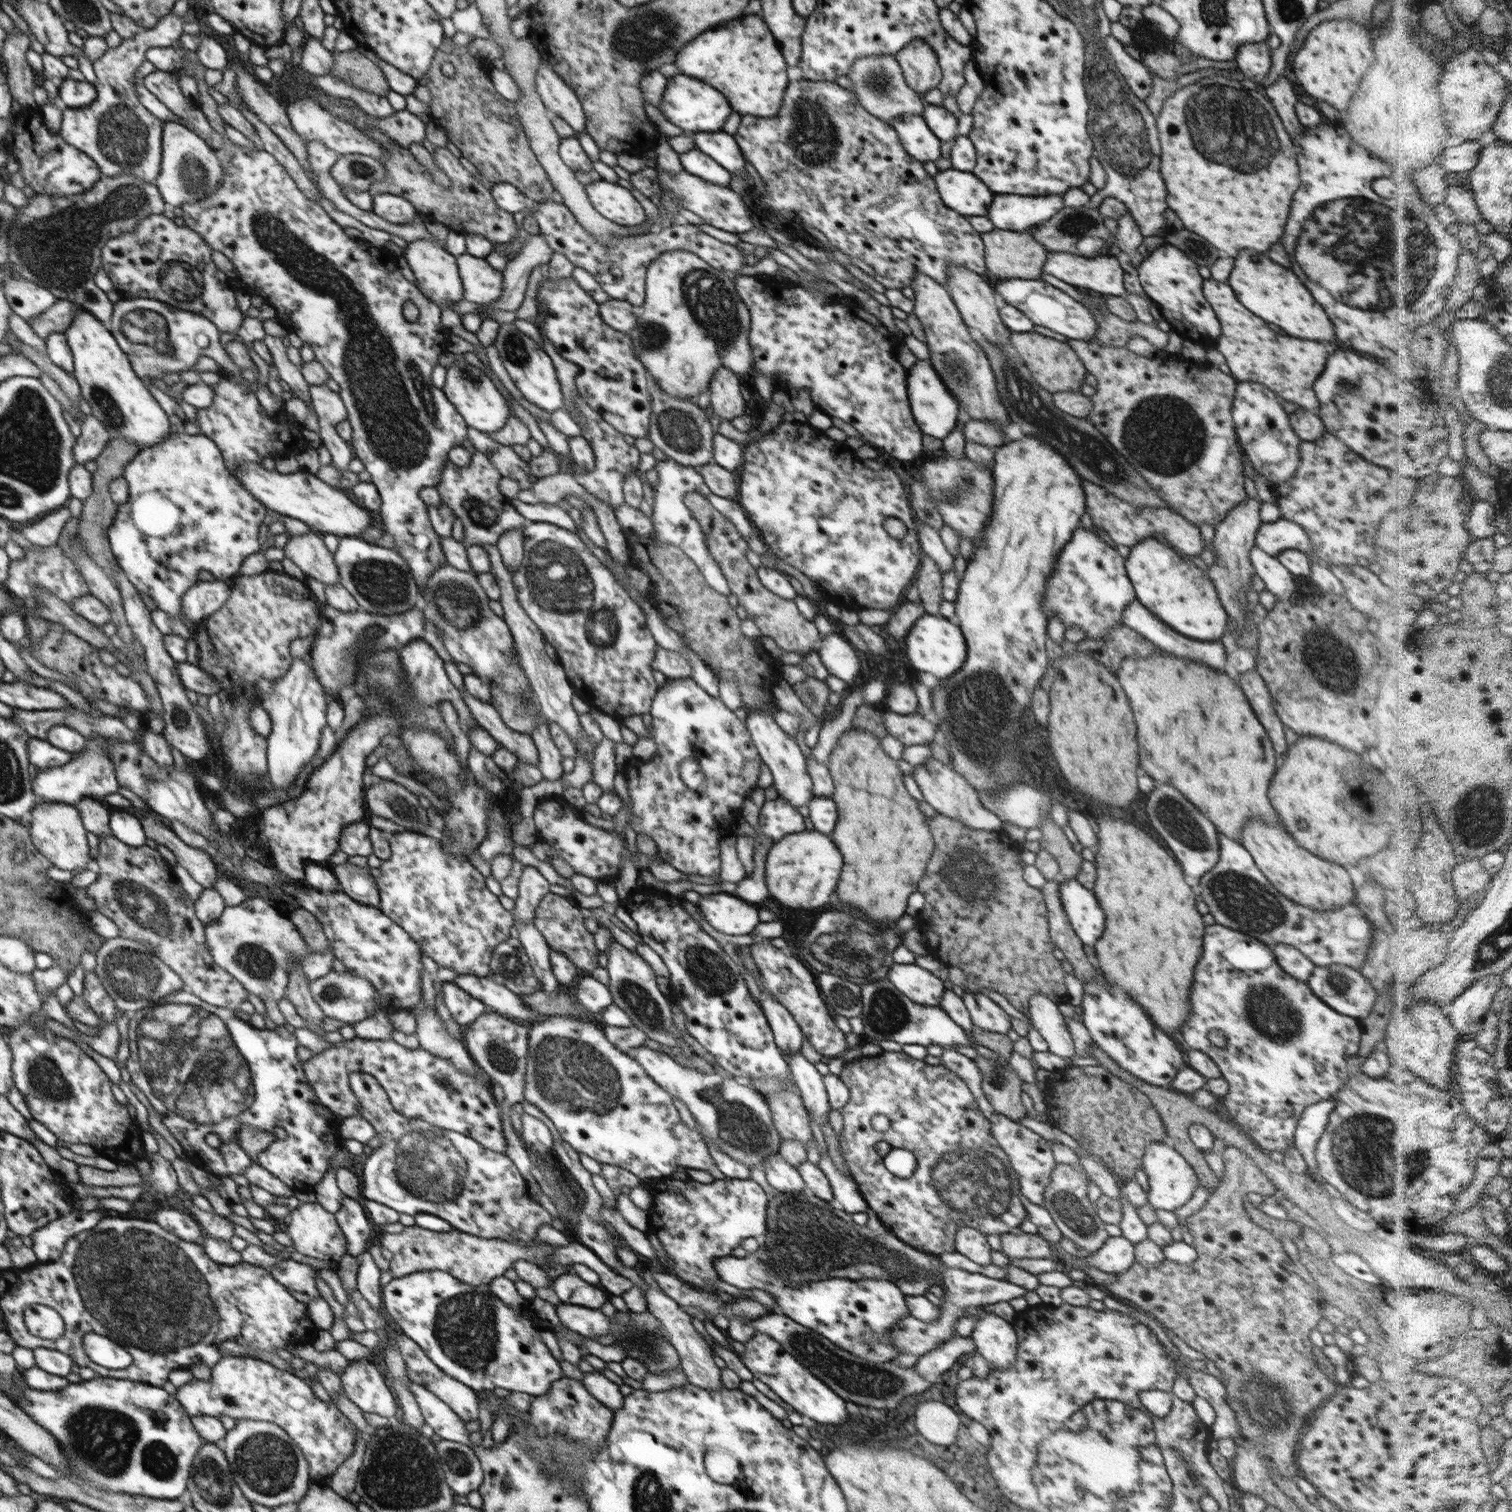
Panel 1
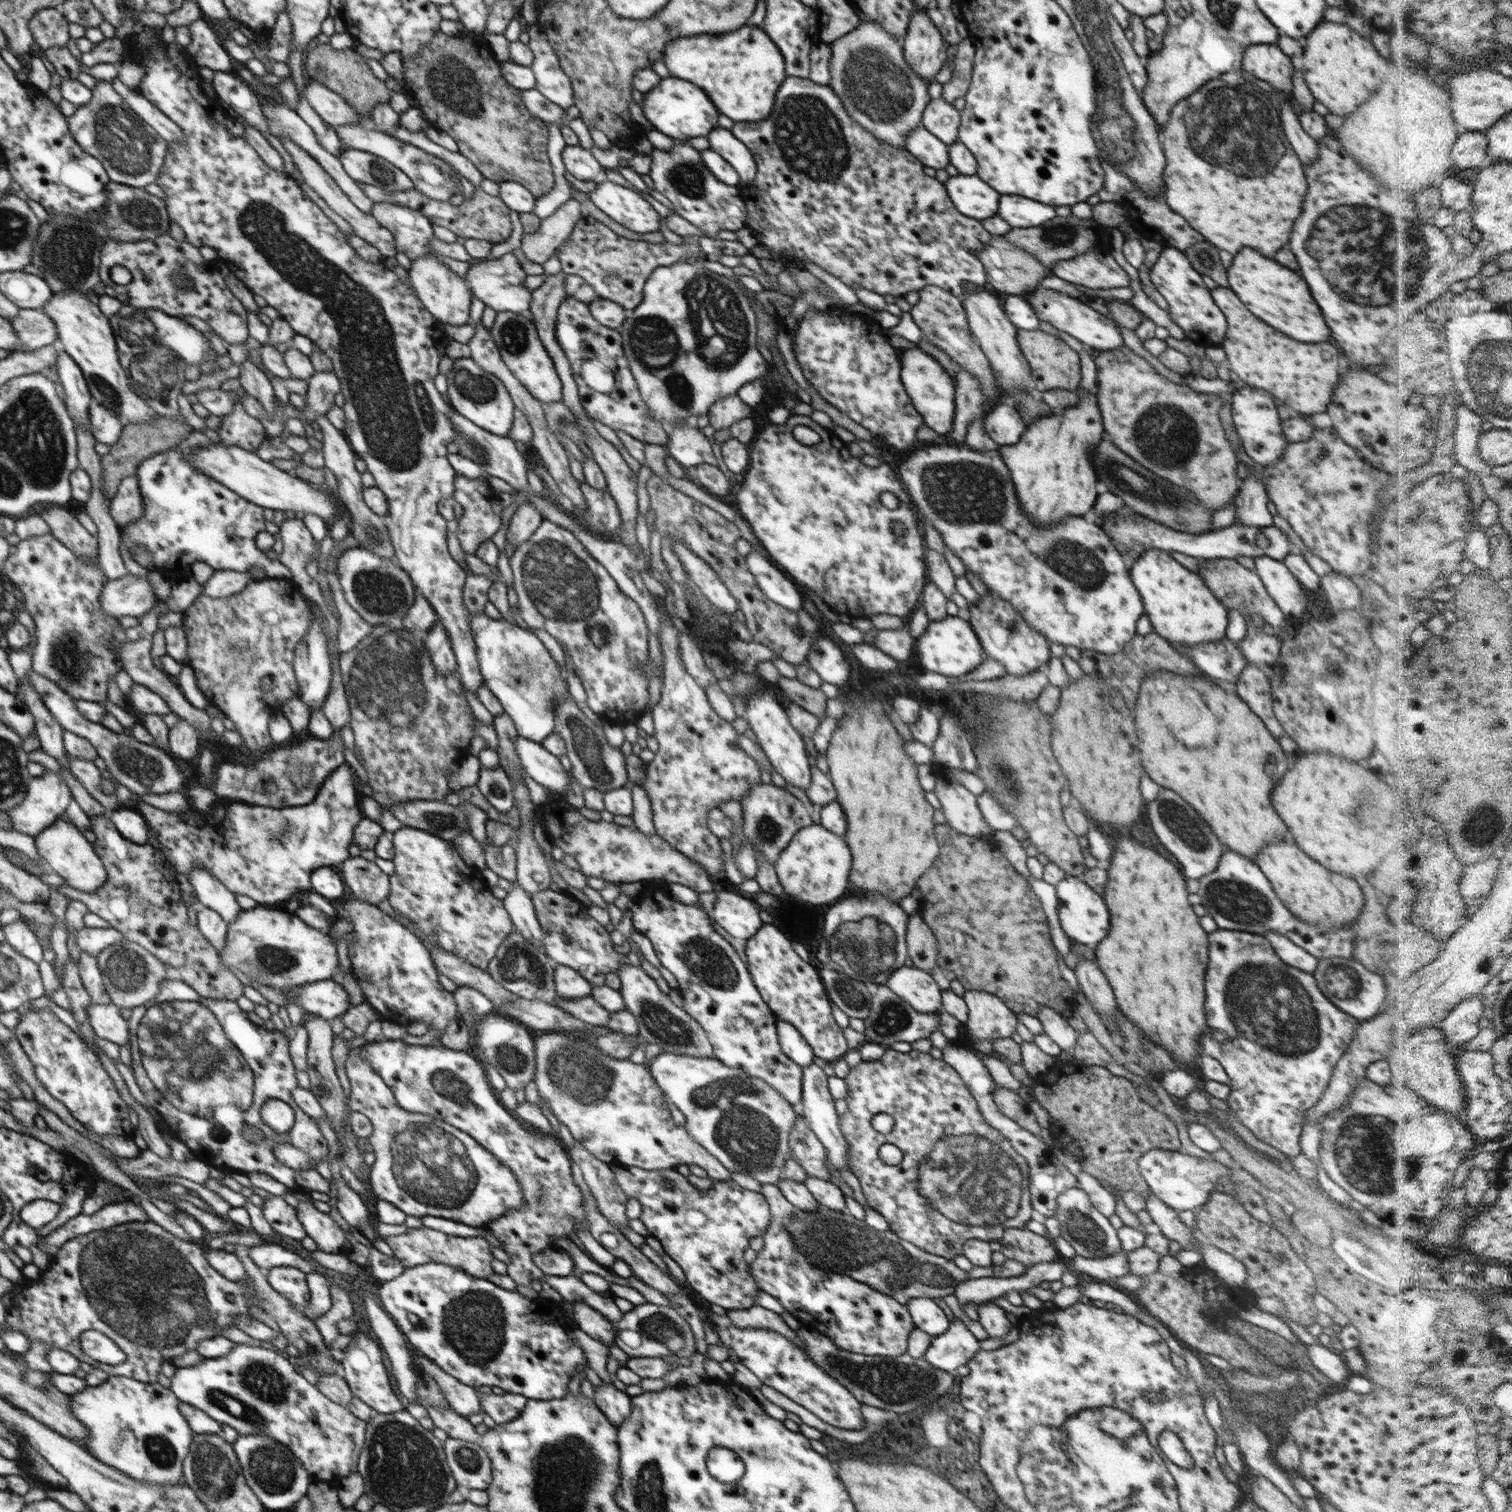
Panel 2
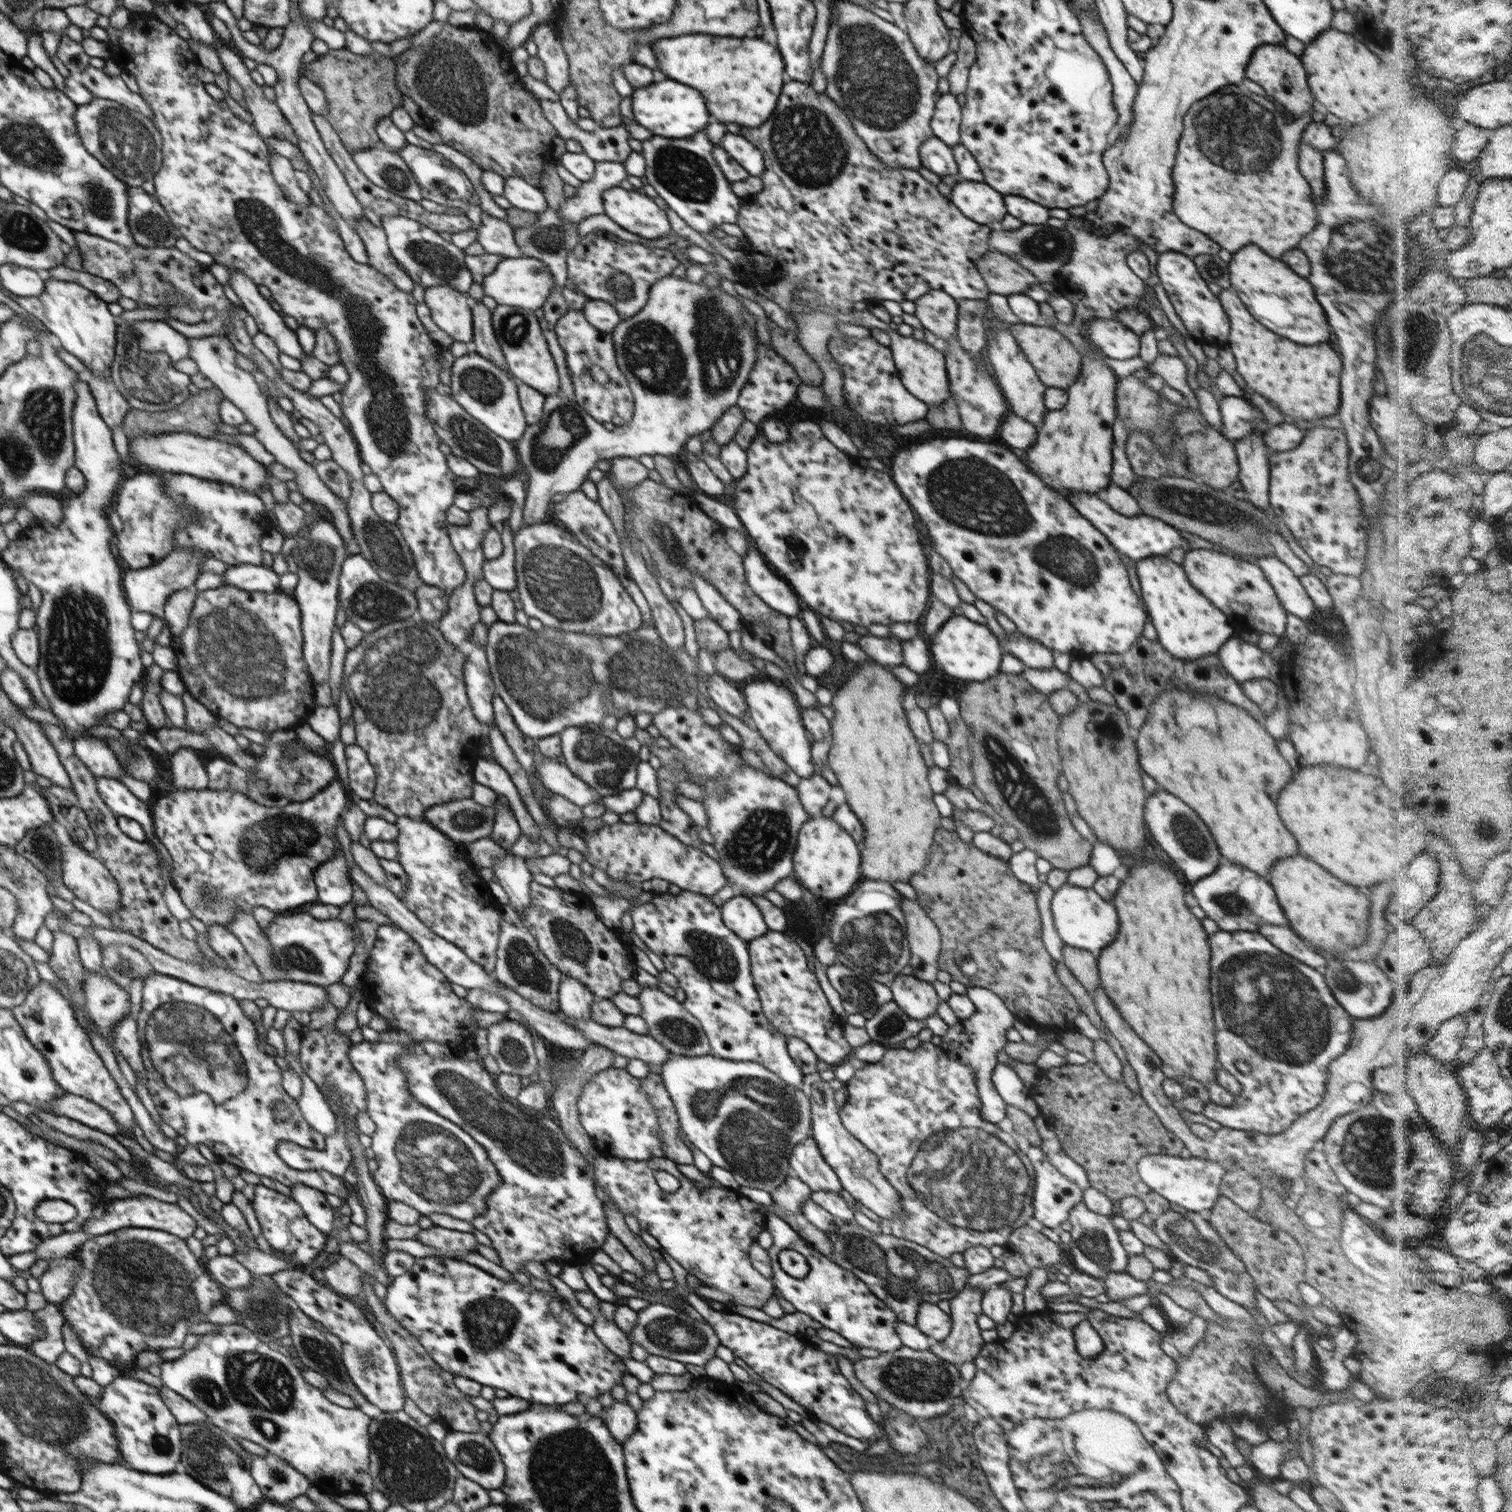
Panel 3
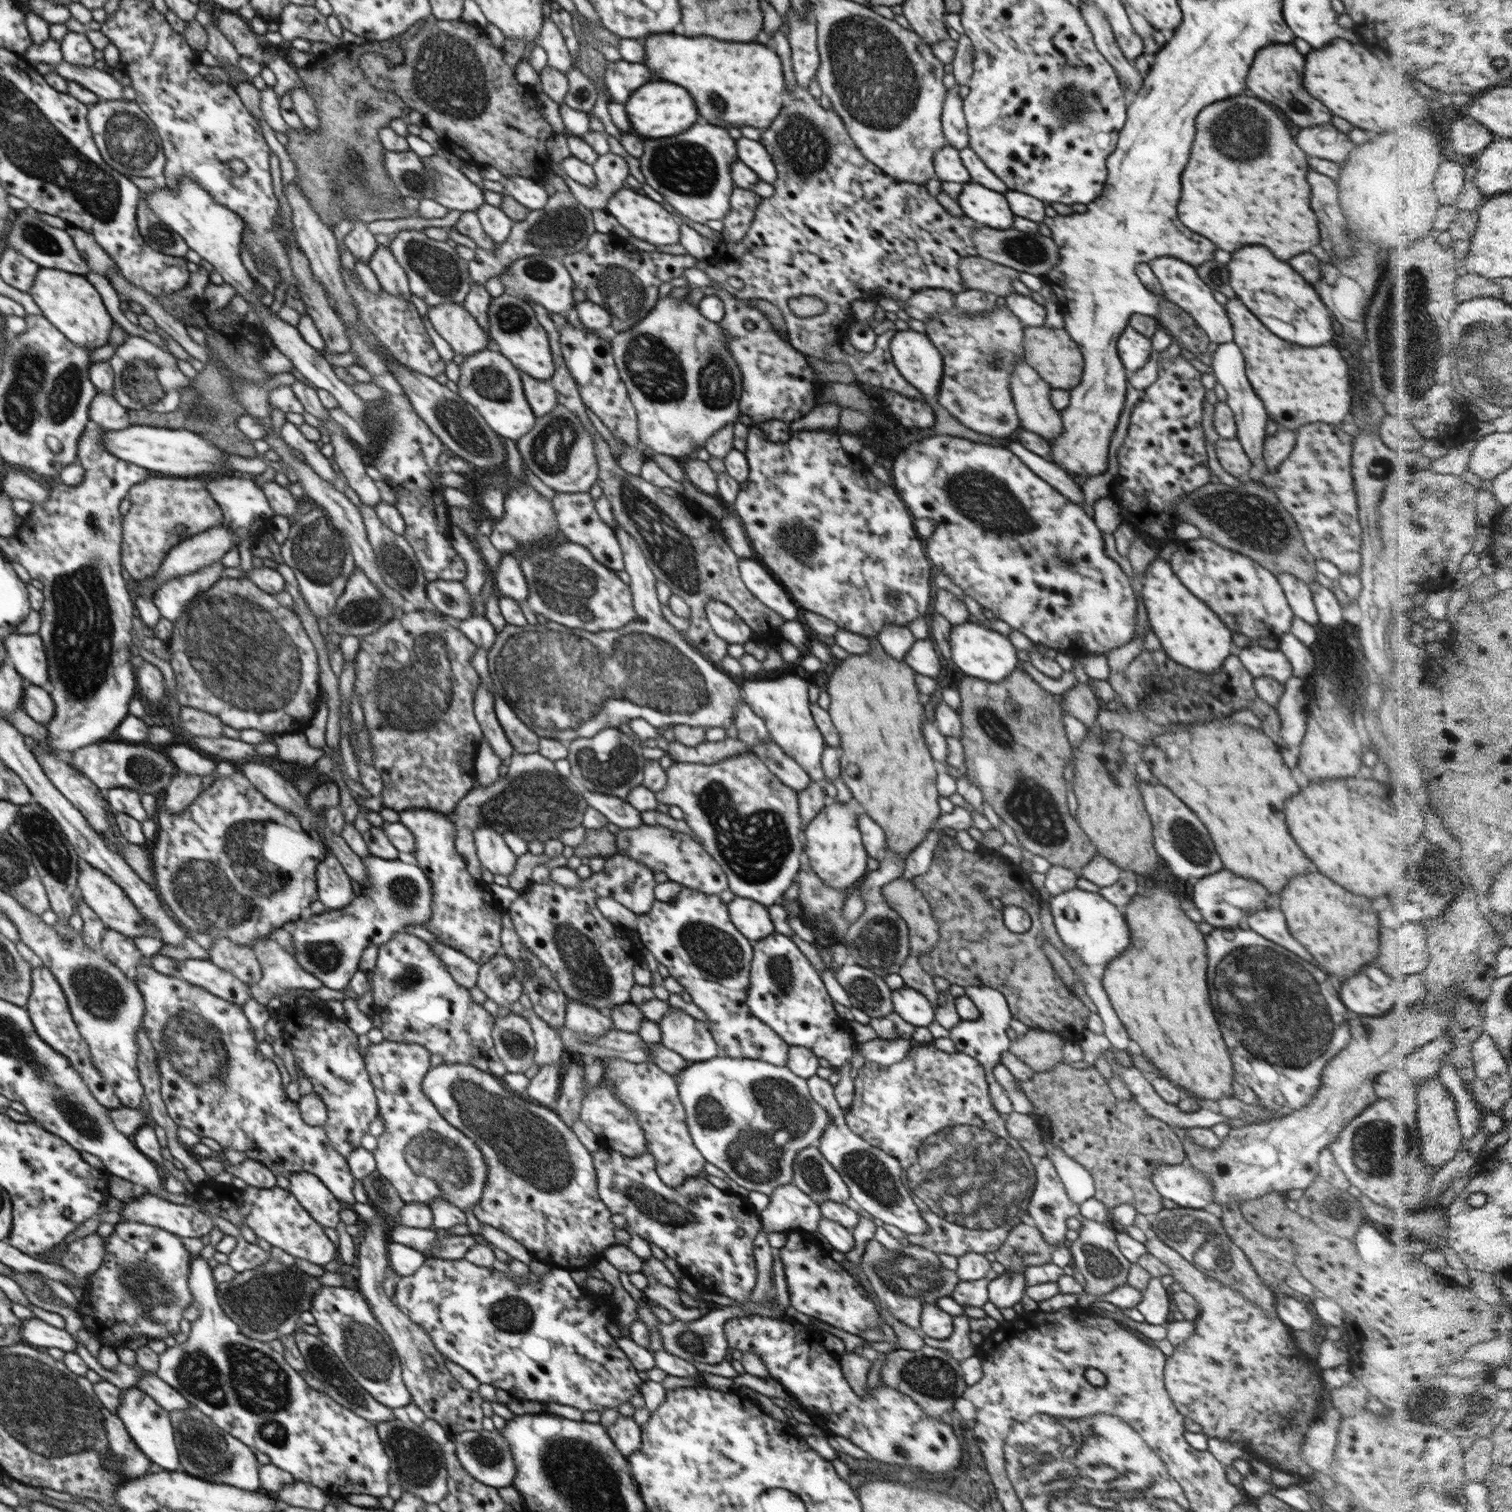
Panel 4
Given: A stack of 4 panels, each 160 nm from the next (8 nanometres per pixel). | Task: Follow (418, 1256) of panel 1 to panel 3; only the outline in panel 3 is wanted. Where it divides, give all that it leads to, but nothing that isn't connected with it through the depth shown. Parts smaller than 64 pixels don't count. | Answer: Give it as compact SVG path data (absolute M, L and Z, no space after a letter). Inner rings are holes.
M432 1226L428 1229L421 1229L416 1240L419 1240L426 1246L430 1246L430 1248L435 1248L440 1251L442 1253L440 1257L453 1258L453 1256L457 1256L457 1258L454 1259L458 1259L458 1256L464 1256L468 1253L478 1253L476 1250L476 1245L478 1244L476 1237L469 1232L460 1232L457 1230L448 1230L440 1226Z

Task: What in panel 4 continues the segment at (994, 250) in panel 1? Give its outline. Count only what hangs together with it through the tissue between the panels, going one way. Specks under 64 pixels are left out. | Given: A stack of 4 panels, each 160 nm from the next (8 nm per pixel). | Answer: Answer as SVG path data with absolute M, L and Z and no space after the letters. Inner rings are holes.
M978 256L961 258L957 267L962 282L967 288L991 292L1003 297L1014 290L1012 280L1019 278L1019 272L1013 268Z

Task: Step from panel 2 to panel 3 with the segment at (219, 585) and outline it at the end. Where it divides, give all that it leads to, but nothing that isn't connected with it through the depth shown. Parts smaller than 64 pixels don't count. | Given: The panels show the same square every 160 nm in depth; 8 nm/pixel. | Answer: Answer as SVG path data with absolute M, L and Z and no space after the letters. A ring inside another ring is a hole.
M254 564L230 566L222 575L222 585L234 586L246 592L260 590L272 593L281 590L280 575L264 566L254 566Z

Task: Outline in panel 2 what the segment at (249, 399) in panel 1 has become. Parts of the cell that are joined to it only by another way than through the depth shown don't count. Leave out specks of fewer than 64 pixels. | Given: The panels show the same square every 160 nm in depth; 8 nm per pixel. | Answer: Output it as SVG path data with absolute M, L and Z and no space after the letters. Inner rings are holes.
M231 392L230 394L235 396L235 405L230 414L220 416L222 427L216 430L220 434L220 443L226 446L239 446L256 453L261 442L268 439L269 435L260 424L260 420L244 411L240 396Z

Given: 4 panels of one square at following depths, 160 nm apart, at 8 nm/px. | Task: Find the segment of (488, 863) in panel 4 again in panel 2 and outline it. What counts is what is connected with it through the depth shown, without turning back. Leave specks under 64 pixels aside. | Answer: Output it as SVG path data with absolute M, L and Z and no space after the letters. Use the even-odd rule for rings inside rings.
M517 880L503 900L504 908L510 915L513 926L518 929L535 947L543 948L543 932L538 922L531 894L526 892Z

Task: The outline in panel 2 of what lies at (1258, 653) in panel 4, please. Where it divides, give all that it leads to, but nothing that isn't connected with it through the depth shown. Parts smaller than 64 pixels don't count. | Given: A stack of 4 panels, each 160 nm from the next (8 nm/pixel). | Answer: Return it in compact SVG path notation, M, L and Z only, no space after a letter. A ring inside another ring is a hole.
M1224 637L1219 641L1214 642L1201 642L1201 644L1175 644L1170 642L1173 649L1176 649L1179 653L1188 656L1189 659L1194 661L1194 666L1198 670L1204 672L1208 678L1223 680L1226 682L1236 683L1240 673L1248 667L1249 660L1242 654L1240 647L1237 643L1228 640Z

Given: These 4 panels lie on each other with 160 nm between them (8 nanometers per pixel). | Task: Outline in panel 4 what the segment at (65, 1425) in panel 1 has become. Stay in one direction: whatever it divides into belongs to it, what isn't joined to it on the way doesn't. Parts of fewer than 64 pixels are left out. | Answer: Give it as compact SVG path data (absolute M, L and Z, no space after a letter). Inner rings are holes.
M133 1386L128 1390L123 1390L123 1397L116 1415L123 1420L131 1437L156 1464L157 1469L170 1472L180 1470L179 1450L168 1410L164 1410L145 1391Z

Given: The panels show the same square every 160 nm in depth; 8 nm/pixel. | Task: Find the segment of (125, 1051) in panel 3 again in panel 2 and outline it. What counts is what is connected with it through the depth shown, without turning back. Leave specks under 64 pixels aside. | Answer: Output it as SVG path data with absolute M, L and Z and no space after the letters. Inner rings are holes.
M114 1003L109 1005L91 1005L86 1009L88 1022L92 1024L96 1036L113 1042L119 1047L128 1045L128 1021L122 1018L120 1007Z

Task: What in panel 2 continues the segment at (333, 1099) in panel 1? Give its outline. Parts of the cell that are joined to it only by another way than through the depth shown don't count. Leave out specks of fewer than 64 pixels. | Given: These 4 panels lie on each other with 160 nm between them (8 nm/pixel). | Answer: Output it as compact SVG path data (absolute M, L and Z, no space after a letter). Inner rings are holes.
M381 1038L376 1042L362 1046L362 1058L370 1064L370 1068L384 1080L386 1086L392 1090L396 1102L408 1113L427 1114L438 1120L458 1127L462 1132L469 1134L486 1148L498 1161L510 1167L516 1175L523 1192L525 1205L518 1209L510 1209L506 1214L495 1218L486 1226L491 1234L500 1242L502 1249L508 1256L507 1275L516 1284L528 1286L533 1280L541 1281L544 1278L533 1261L533 1257L545 1248L555 1248L553 1238L566 1238L571 1232L576 1232L576 1222L587 1225L586 1211L584 1210L584 1195L573 1179L573 1164L569 1159L565 1147L558 1144L558 1137L554 1134L543 1133L542 1130L532 1128L518 1113L510 1112L498 1097L498 1093L491 1087L485 1067L470 1051L457 1052L448 1048L431 1046L409 1046L401 1040L386 1040Z

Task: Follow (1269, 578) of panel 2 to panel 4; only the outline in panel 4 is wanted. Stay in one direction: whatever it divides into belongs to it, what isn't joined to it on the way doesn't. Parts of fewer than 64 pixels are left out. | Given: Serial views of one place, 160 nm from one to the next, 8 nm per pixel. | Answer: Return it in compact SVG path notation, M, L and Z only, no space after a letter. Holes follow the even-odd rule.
M1288 573L1276 575L1280 581L1285 598L1293 611L1295 617L1301 618L1304 622L1317 625L1319 617L1313 602L1310 587L1298 578Z

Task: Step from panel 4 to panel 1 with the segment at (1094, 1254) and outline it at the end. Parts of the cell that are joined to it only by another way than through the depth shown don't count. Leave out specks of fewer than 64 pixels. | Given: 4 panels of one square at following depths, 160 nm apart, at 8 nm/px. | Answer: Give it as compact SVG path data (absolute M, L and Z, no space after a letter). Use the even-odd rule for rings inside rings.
M1056 1164L1051 1174L1051 1183L1045 1190L1045 1202L1042 1206L1051 1213L1051 1217L1061 1230L1061 1234L1078 1244L1088 1252L1096 1252L1110 1234L1105 1229L1107 1225L1095 1212L1088 1198L1088 1191L1092 1189L1092 1183L1087 1173L1078 1173L1074 1167L1064 1164Z

